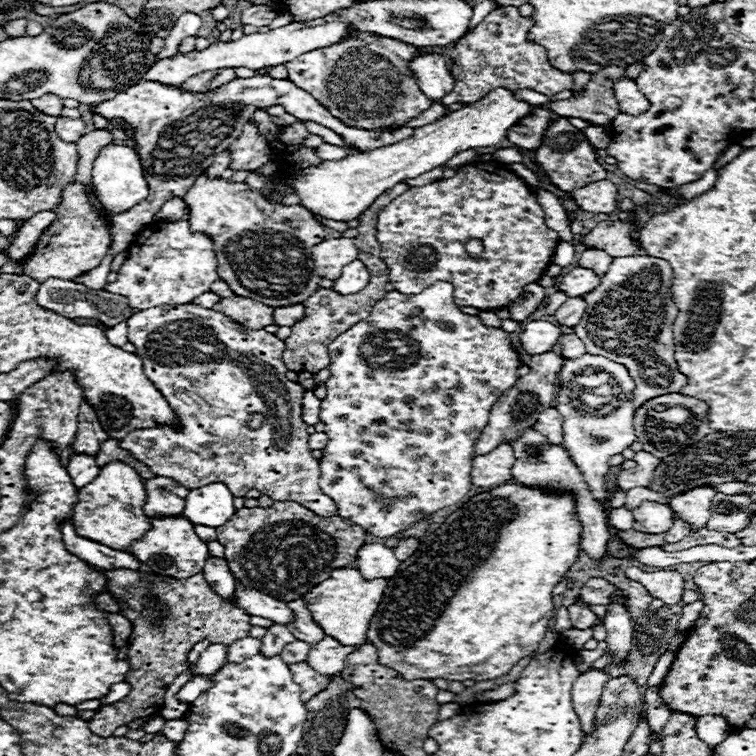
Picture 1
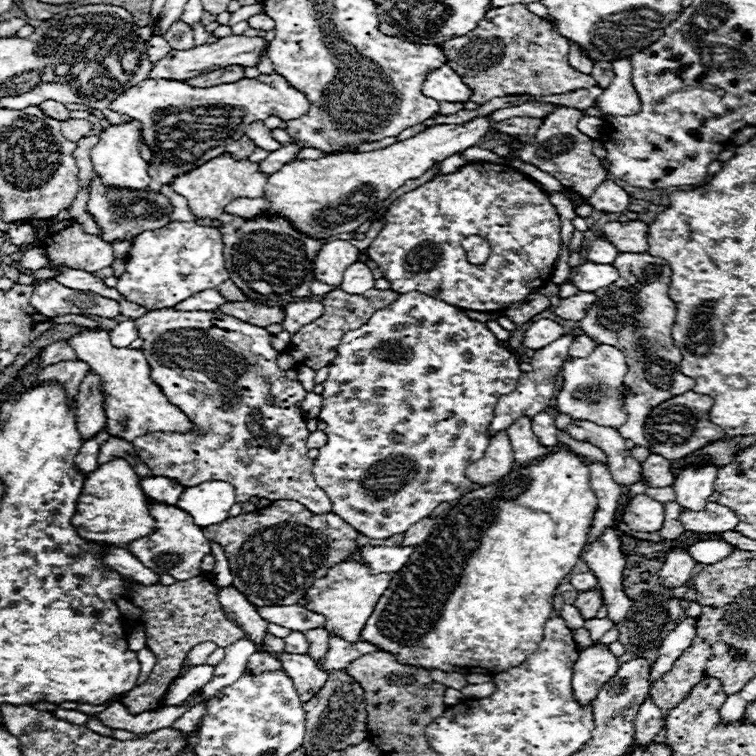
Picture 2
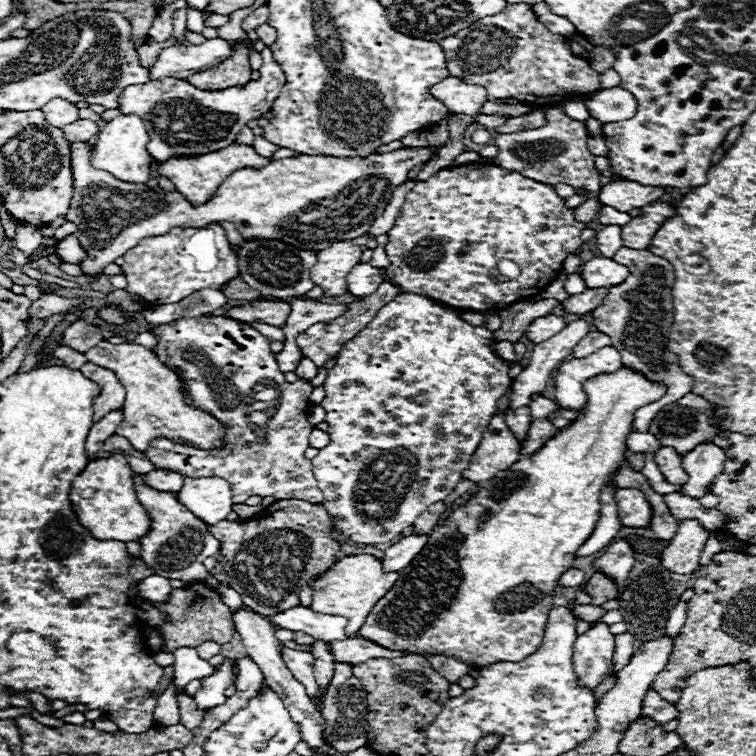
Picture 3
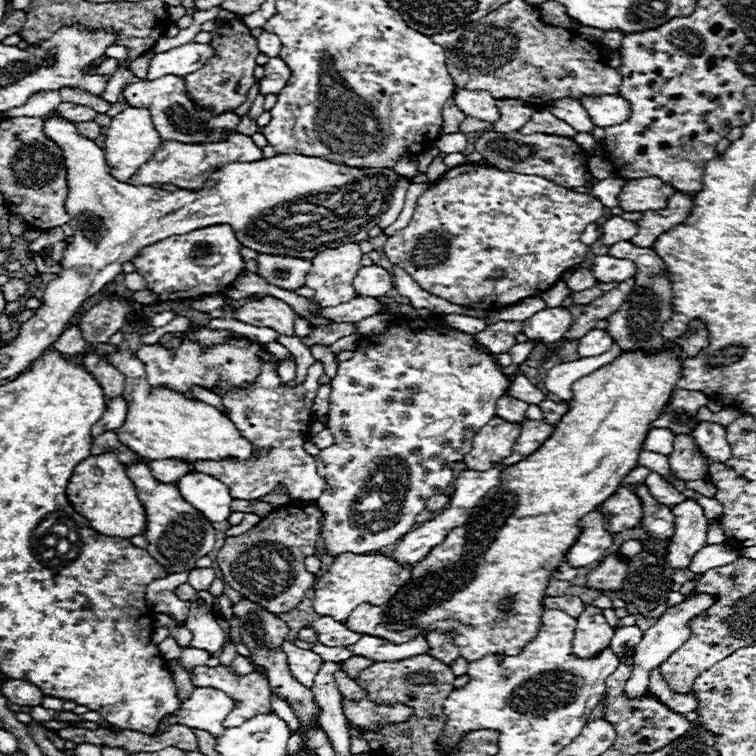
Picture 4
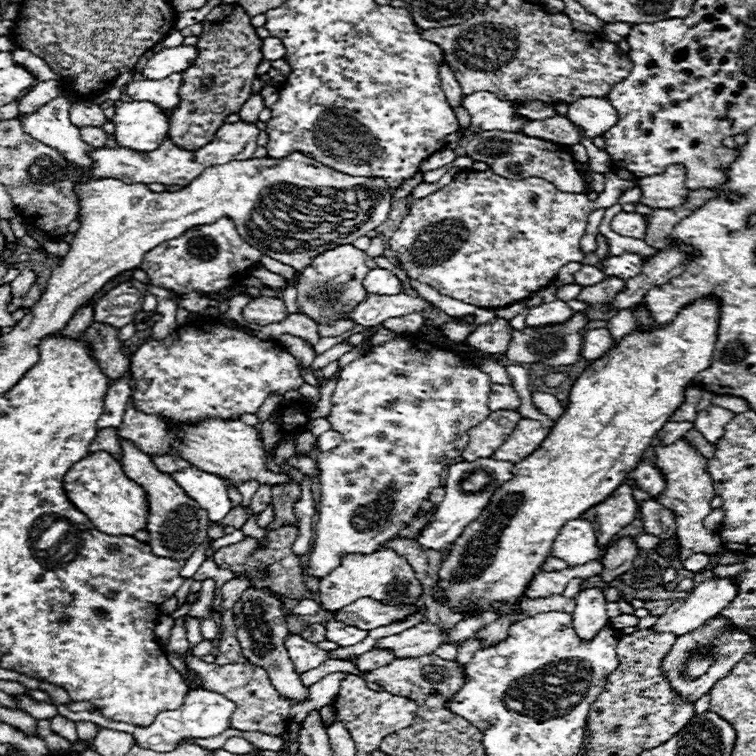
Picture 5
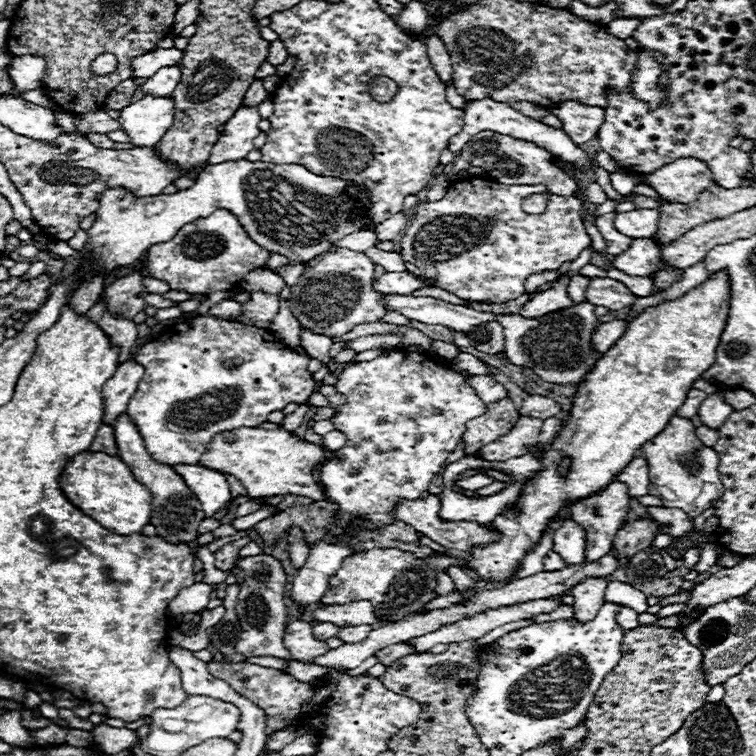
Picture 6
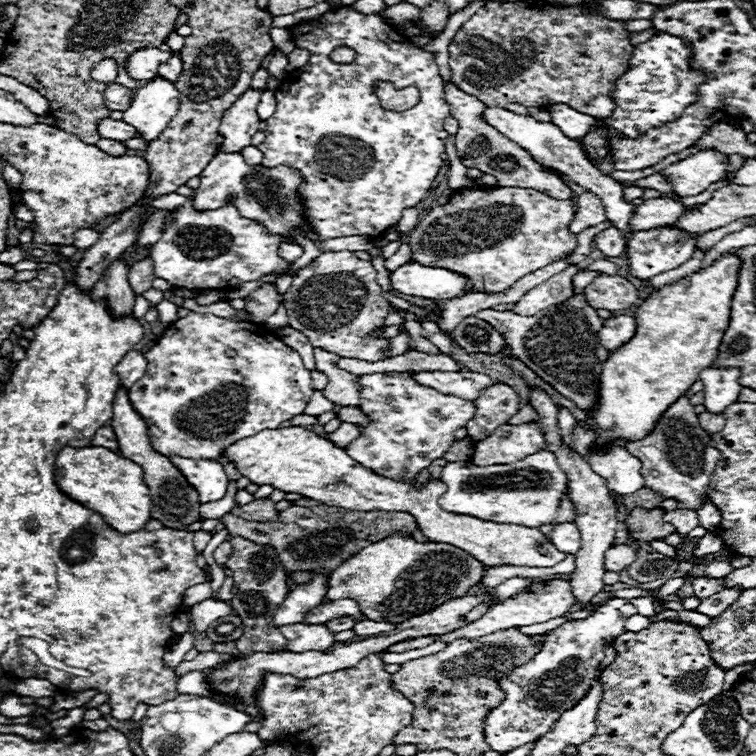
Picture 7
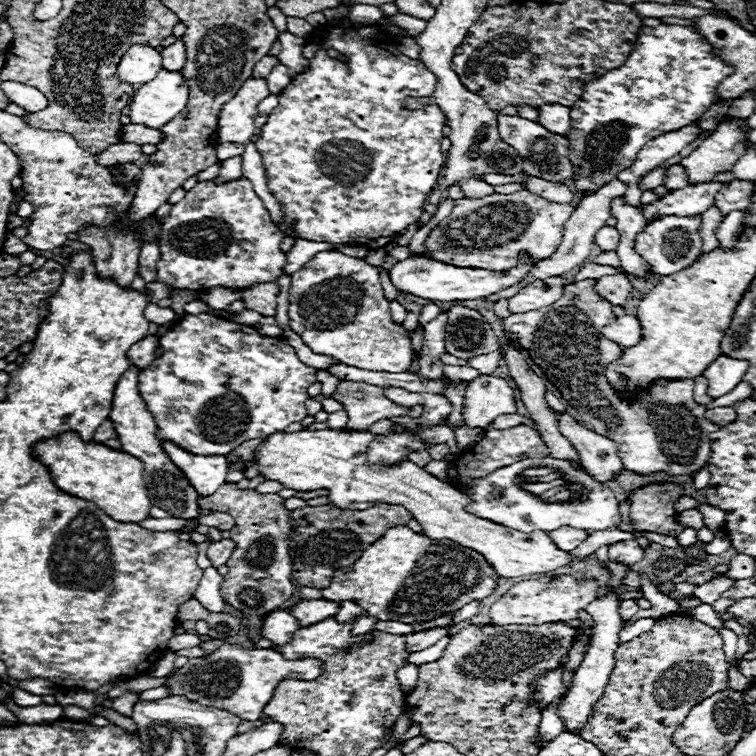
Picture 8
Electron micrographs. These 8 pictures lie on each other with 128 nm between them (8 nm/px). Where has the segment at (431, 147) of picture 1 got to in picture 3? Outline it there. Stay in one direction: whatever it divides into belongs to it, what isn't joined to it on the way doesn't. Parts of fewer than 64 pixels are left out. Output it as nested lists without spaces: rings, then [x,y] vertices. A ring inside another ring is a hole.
[[[72,142],[72,172],[74,172],[74,196],[68,210],[68,220],[74,222],[84,236],[78,236],[84,250],[94,256],[90,260],[84,260],[80,266],[90,276],[102,276],[102,268],[108,262],[114,262],[118,256],[126,254],[132,246],[136,246],[146,236],[162,236],[168,234],[168,230],[176,226],[208,226],[218,220],[228,220],[236,224],[242,238],[274,238],[288,242],[292,246],[304,248],[304,250],[324,250],[332,242],[340,240],[352,240],[358,236],[364,236],[372,222],[382,214],[376,212],[378,202],[388,202],[392,196],[392,190],[408,178],[408,172],[428,162],[434,154],[434,146],[426,148],[398,148],[386,154],[370,154],[366,158],[334,158],[334,156],[292,156],[282,160],[272,160],[268,166],[260,170],[242,168],[236,170],[232,176],[228,176],[216,196],[208,200],[202,206],[192,206],[188,200],[178,192],[166,192],[162,188],[150,188],[146,184],[128,184],[112,178],[112,174],[104,170],[96,170],[90,166],[92,148],[88,148],[88,142]]]

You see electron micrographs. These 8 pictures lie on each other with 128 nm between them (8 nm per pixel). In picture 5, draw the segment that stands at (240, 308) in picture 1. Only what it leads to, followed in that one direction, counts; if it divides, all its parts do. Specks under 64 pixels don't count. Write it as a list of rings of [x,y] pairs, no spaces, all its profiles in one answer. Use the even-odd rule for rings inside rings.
[[[258,296],[242,310],[242,316],[250,324],[268,326],[268,324],[282,322],[288,316],[288,312],[280,298],[260,298]],[[282,334],[282,338],[280,338],[280,346],[284,346],[284,350],[288,350],[294,358],[302,360],[304,366],[310,368],[312,360],[314,360],[314,350],[312,350],[310,344],[306,344],[304,340],[300,340],[300,338],[292,336],[292,334]]]

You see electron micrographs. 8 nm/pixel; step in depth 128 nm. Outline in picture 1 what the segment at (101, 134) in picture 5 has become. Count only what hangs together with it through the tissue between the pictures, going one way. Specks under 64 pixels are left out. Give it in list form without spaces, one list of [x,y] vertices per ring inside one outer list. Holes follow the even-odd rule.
[[[60,116],[56,122],[56,134],[64,138],[64,142],[76,142],[82,134],[86,134],[86,122],[80,118]]]

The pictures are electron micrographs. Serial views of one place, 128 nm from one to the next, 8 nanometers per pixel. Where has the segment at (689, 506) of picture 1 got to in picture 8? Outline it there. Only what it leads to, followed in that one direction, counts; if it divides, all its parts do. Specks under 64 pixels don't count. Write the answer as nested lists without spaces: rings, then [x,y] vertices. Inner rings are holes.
[[[728,356],[716,358],[716,362],[712,362],[708,370],[704,370],[704,378],[708,380],[708,396],[716,400],[732,392],[742,382],[746,370],[748,370],[748,362],[744,360],[734,360]]]

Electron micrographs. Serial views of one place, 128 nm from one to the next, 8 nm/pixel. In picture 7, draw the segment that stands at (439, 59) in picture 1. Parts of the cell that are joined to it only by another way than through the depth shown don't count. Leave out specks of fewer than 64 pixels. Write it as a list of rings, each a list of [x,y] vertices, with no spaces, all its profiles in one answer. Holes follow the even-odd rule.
[[[486,106],[482,118],[484,118],[490,126],[494,126],[496,130],[500,130],[504,136],[508,136],[512,142],[516,142],[516,144],[520,144],[522,148],[526,148],[538,164],[542,164],[542,166],[546,166],[546,168],[552,168],[552,170],[556,170],[556,172],[560,172],[560,174],[566,174],[566,176],[572,178],[572,182],[576,182],[576,184],[580,184],[582,188],[586,188],[586,190],[598,194],[600,200],[604,202],[606,218],[608,218],[616,228],[620,228],[626,236],[630,236],[628,222],[630,222],[632,212],[634,212],[636,206],[622,200],[624,186],[620,186],[618,182],[614,182],[610,176],[604,176],[604,174],[588,160],[588,156],[584,154],[584,150],[582,150],[582,146],[580,146],[578,140],[572,140],[572,138],[564,136],[562,130],[560,130],[556,124],[552,124],[552,122],[538,122],[538,120],[534,120],[532,116],[520,116],[520,114],[514,114],[514,112],[510,112],[510,110],[498,108],[498,106]]]

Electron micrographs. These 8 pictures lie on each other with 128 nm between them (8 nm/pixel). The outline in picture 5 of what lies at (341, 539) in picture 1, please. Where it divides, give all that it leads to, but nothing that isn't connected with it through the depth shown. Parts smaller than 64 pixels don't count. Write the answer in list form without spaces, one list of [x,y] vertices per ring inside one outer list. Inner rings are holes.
[[[282,526],[276,530],[268,530],[268,542],[264,548],[258,546],[256,538],[246,536],[242,542],[224,546],[218,552],[214,552],[214,562],[220,568],[230,570],[236,578],[246,574],[250,586],[256,590],[268,590],[280,600],[286,600],[286,598],[302,600],[308,592],[304,582],[304,566],[302,566],[302,560],[292,552],[292,544],[298,538],[298,532],[300,530],[296,526]]]

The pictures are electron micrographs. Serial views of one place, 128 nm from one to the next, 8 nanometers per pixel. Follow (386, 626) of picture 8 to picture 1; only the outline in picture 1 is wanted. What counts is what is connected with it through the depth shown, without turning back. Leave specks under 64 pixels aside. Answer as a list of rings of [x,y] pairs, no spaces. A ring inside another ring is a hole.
[[[236,578],[236,602],[240,608],[248,610],[250,616],[262,616],[280,624],[288,624],[292,620],[292,612],[284,602],[260,594],[258,590],[248,590],[246,586],[242,586],[238,578]]]

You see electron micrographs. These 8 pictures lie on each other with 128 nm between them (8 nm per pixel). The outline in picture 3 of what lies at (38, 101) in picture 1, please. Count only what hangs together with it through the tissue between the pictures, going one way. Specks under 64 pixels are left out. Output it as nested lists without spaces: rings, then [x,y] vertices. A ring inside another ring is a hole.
[[[52,100],[48,102],[44,108],[44,118],[52,124],[52,126],[66,126],[70,122],[76,122],[78,120],[78,108],[70,102],[64,102],[64,100]]]

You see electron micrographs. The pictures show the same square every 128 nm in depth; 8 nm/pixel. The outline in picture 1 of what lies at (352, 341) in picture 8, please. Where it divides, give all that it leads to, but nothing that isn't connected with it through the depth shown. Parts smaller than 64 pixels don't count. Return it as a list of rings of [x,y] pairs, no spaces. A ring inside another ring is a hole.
[[[330,238],[316,246],[312,246],[312,260],[314,260],[314,272],[322,278],[336,280],[342,274],[342,268],[356,260],[358,250],[352,242],[352,238]]]

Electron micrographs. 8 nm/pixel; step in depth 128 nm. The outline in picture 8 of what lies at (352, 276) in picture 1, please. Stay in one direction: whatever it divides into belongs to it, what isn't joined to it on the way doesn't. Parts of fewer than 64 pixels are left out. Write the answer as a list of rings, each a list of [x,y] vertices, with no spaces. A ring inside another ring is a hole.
[[[526,254],[520,256],[520,266],[510,270],[510,272],[492,272],[492,270],[482,270],[482,268],[458,268],[450,266],[444,262],[436,262],[424,256],[412,256],[402,262],[398,262],[392,270],[388,270],[392,284],[406,294],[426,298],[426,300],[440,300],[440,302],[454,302],[454,300],[478,300],[486,298],[498,290],[504,290],[516,282],[520,282],[528,272],[532,264],[528,262]]]

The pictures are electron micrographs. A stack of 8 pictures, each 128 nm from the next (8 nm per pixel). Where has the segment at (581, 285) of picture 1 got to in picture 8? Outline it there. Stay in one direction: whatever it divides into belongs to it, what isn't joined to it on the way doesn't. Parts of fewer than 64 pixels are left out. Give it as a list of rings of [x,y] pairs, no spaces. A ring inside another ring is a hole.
[[[690,216],[690,218],[660,218],[656,222],[650,222],[638,236],[636,236],[636,252],[656,270],[658,276],[670,276],[676,274],[684,268],[688,268],[698,256],[702,248],[702,238],[698,234],[700,226],[700,216]]]

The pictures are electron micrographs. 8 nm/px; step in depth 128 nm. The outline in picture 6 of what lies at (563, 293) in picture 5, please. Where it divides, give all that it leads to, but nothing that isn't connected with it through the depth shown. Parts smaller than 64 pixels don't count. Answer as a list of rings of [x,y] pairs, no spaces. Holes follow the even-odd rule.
[[[572,276],[570,278],[570,284],[568,284],[568,296],[572,298],[572,302],[584,302],[584,292],[588,288],[588,282],[590,278],[586,276]]]

